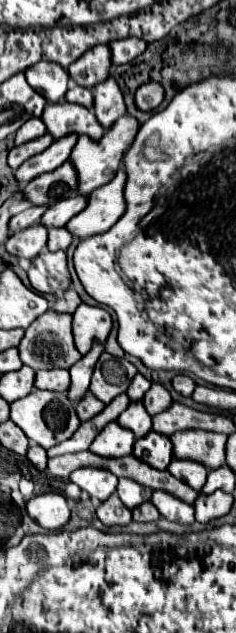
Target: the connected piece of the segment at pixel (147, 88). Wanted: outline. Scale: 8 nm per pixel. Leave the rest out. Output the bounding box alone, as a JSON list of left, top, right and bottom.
[135,83,163,111]

